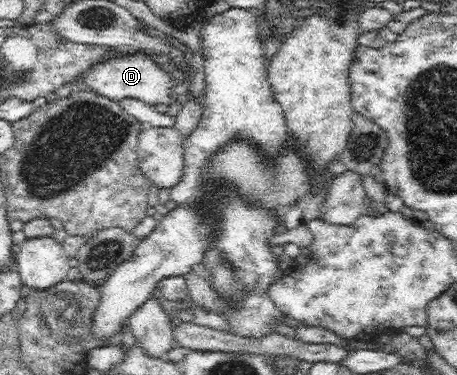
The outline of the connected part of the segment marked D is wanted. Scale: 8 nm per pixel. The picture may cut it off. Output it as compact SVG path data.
M145 52L113 55L98 63L93 63L82 78L88 89L110 99L119 100L125 97L133 97L153 106L157 104L171 105L174 101L173 88L178 85L177 79L169 75L163 67L159 67L159 64Z

